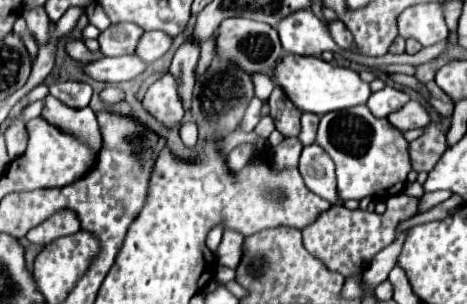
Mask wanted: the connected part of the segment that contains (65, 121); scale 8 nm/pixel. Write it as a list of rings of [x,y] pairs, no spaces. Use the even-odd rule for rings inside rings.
[[[48,94],[44,99],[42,117],[52,125],[62,127],[64,131],[70,131],[70,133],[86,139],[86,143],[90,143],[90,147],[94,147],[94,151],[100,151],[102,148],[102,136],[97,117],[89,106],[81,109],[66,107],[64,103]]]

